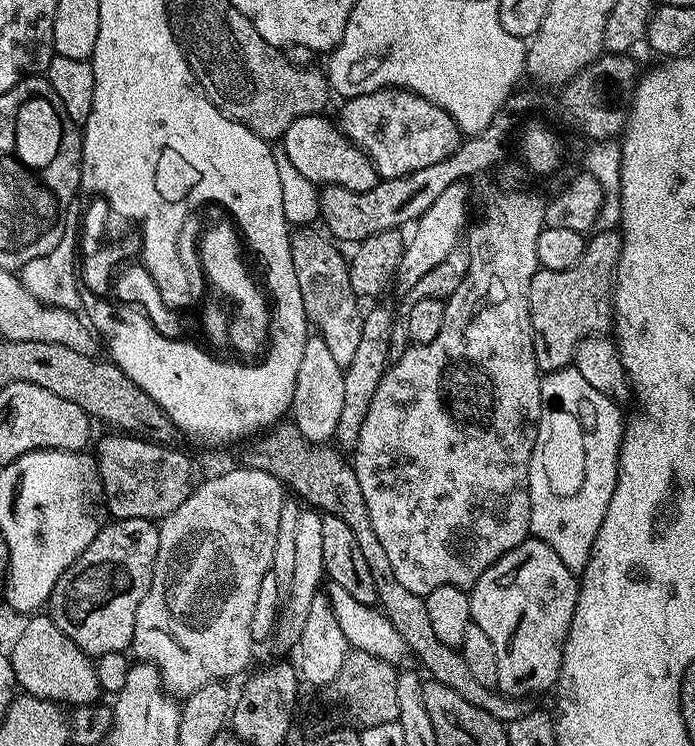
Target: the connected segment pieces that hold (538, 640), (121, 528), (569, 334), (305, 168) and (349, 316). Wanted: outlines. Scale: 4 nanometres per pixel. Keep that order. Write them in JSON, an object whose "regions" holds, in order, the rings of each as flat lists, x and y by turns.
{"regions":[[[535,538,523,540,521,544,514,546,514,550,510,550,502,558,498,558,498,562,494,562,494,566,487,568,482,574,482,578,478,578,478,582,472,585,468,598,470,610,472,611,472,623,482,626,482,631,489,636,490,643,494,645,494,654,498,658,498,687,500,691,508,696,533,698,532,696,538,695,539,692,551,693,555,689,556,679,562,670,564,647,566,646,566,638,570,630,570,622,574,618,574,610,576,609,579,593,580,585,577,573,571,572,566,566,566,562,562,562,562,558,558,558,558,554,554,554,554,550,550,550,550,546,546,546,546,542]],[[142,518,105,523,86,550,58,578,52,591,52,621,90,658,131,649,138,606,152,585,159,527]],[[616,228,599,229,585,243,582,258,578,258,570,270,540,268,534,274,528,301,534,358,541,373,557,372,560,368,569,367,576,359,576,347,584,339,607,333,613,327,612,293,623,242,624,237]],[[317,114,290,122,282,137,282,151,285,156,314,185,333,184,356,192,370,190,378,181,375,166,368,155,357,144,347,140,339,127,333,121,331,124,326,117,327,115]],[[300,230,292,236,292,257,294,258,294,274,298,274,298,290,302,290,302,302,308,315,309,325,314,326,315,331,326,342,330,349,330,355,334,362,342,369,354,362,354,354,358,351,358,342,362,342,362,326,364,325,364,312,360,308,361,301,354,294,350,286,350,274,348,273,349,261,339,252,337,245,323,231,308,232,312,230]]]}

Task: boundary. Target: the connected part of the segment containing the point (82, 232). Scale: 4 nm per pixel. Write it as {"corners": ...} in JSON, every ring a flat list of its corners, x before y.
{"corners":[[93,195,92,201,83,205,83,216,80,217,79,239,76,245,77,286,81,294,92,296,92,300,100,300,110,304,110,272,118,262,138,264,142,262,142,270,152,272,152,264,148,264,148,228,144,224,142,214,134,214,112,204,112,199]]}

